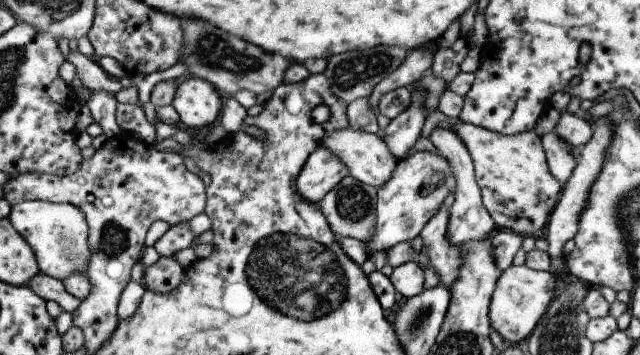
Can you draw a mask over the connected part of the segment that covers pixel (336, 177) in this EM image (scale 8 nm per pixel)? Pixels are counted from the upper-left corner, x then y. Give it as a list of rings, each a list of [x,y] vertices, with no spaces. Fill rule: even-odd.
[[[320,146],[306,160],[297,177],[297,188],[309,202],[320,203],[321,199],[348,175],[349,167],[346,167],[335,153]]]

